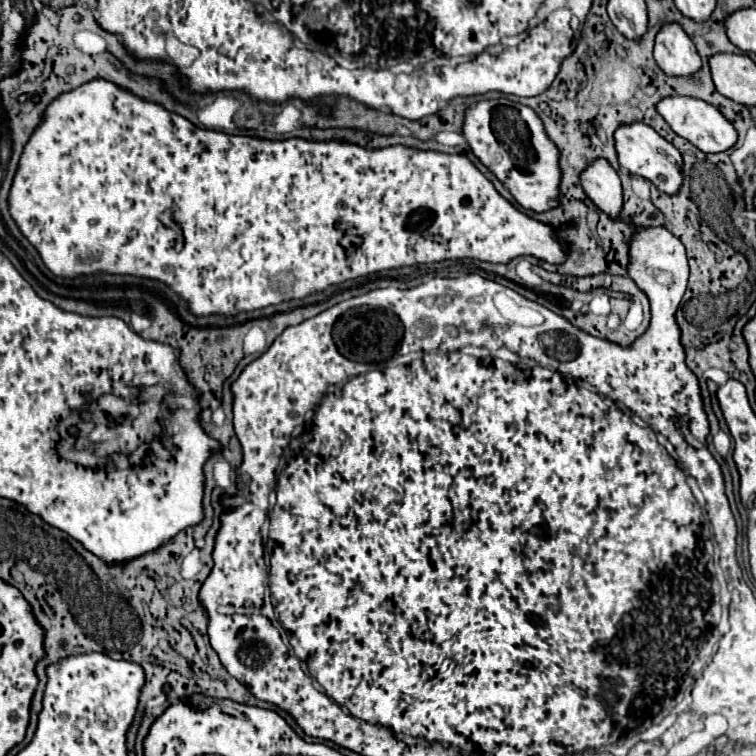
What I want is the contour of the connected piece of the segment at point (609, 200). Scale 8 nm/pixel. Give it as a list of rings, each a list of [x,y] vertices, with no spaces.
[[[600,158],[582,172],[582,186],[602,212],[618,216],[622,208],[622,184],[616,170],[606,160]]]

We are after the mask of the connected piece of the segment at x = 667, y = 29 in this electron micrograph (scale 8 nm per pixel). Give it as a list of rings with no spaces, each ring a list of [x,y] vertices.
[[[668,24],[660,30],[654,44],[656,64],[668,76],[690,76],[702,68],[702,58],[678,24]]]

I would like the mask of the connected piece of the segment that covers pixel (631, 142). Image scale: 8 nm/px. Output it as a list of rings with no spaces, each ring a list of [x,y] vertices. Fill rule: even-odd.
[[[634,122],[632,126],[624,124],[616,130],[614,138],[616,138],[616,152],[618,152],[618,160],[620,160],[622,168],[626,168],[630,174],[644,176],[664,194],[674,196],[674,194],[680,192],[680,188],[684,184],[682,154],[668,140],[664,140],[654,128],[650,128],[642,122]]]

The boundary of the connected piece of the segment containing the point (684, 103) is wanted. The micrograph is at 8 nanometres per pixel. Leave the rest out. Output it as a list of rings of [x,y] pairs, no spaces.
[[[672,96],[672,98],[664,98],[660,100],[660,104],[656,106],[658,112],[662,114],[662,118],[670,124],[670,128],[686,138],[688,142],[692,142],[698,150],[706,152],[706,154],[716,154],[716,152],[726,152],[730,150],[736,140],[738,140],[738,132],[736,128],[722,116],[722,112],[712,106],[706,104],[704,100],[696,100],[696,98],[686,98],[686,96]]]

